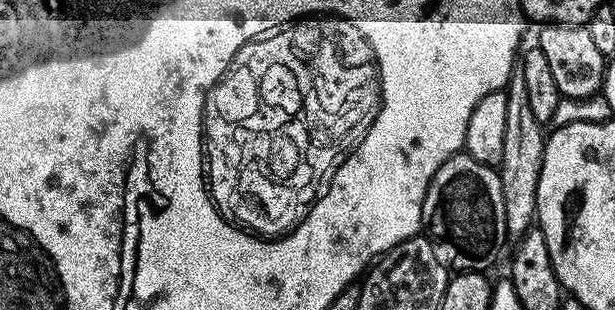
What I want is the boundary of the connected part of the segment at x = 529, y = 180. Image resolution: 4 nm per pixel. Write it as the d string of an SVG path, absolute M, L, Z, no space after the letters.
M522 66L511 69L511 76L505 88L507 110L505 116L505 149L497 168L501 177L501 197L505 197L505 225L508 240L518 241L526 231L532 230L537 216L537 181L541 177L543 150L547 144L545 127L533 117L529 97L525 90L525 73Z

